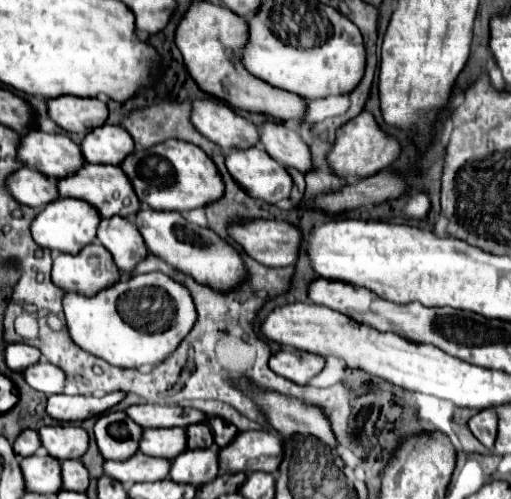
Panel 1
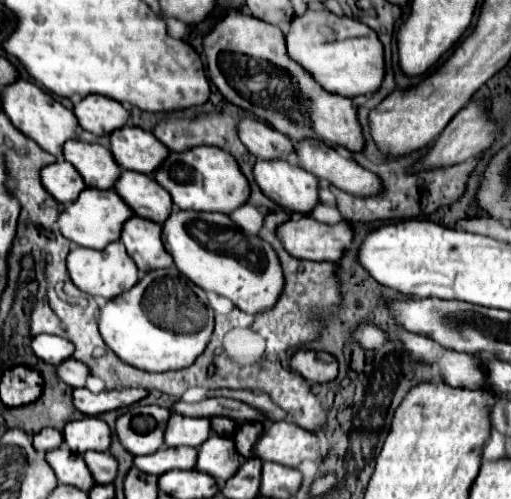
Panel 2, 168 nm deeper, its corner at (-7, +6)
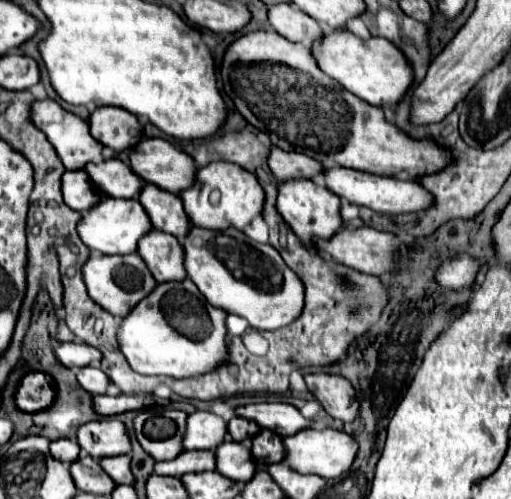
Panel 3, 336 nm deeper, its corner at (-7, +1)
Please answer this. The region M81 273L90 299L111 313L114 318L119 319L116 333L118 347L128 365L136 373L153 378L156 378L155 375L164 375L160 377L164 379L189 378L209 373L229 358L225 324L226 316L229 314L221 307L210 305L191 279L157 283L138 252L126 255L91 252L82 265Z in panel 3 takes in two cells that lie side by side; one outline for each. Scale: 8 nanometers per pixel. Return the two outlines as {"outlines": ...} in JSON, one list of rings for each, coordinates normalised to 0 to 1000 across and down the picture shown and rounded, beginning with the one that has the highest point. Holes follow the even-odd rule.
{"outlines":[[[[178,505],[159,537],[160,557],[176,599],[200,619],[237,639],[305,575],[305,561],[270,505],[247,511],[204,511]]],[[[360,557],[356,563],[307,567],[295,587],[262,613],[243,637],[233,639],[227,667],[231,695],[250,731],[266,747],[282,754],[321,752],[313,758],[356,760],[391,754],[397,747],[432,733],[448,717],[444,699],[442,633],[448,629],[432,615],[419,615],[391,589],[378,563]]]]}

